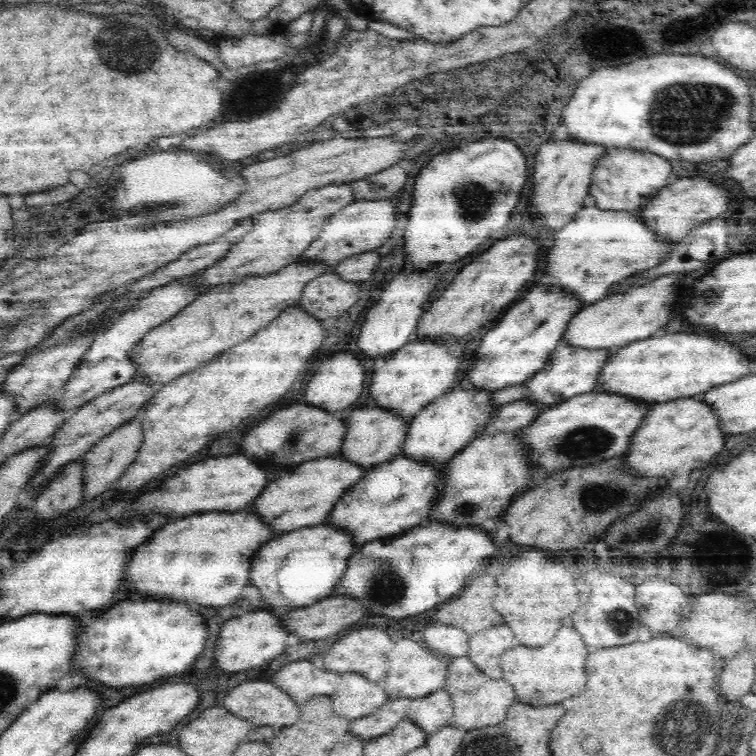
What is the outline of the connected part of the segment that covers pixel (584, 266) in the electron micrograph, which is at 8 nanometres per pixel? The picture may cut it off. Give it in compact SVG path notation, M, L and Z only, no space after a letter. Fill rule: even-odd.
M587 204L579 210L568 226L557 230L554 239L545 269L553 278L548 287L574 293L586 305L604 298L614 282L662 264L662 256L670 252L675 242L658 238L640 217L630 212L598 210L596 204Z

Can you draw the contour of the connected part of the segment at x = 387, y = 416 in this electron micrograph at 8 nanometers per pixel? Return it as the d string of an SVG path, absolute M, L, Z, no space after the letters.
M378 405L354 408L346 419L346 436L339 454L344 460L367 469L390 461L402 453L409 421L410 418L404 418Z

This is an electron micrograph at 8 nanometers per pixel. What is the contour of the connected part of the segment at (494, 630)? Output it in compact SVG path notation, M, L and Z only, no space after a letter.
M504 624L504 626L492 626L488 630L482 630L478 634L470 636L470 652L468 658L480 668L486 676L491 679L502 678L502 670L500 670L500 654L514 644L514 634L512 630Z

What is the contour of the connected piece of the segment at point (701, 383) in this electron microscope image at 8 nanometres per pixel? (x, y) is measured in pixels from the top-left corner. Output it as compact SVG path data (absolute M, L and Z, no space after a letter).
M705 332L646 338L615 350L600 370L594 391L608 391L650 405L688 397L700 398L704 392L708 392L708 388L748 376L752 370L752 360L744 356L746 352L734 344L713 338L713 335Z

